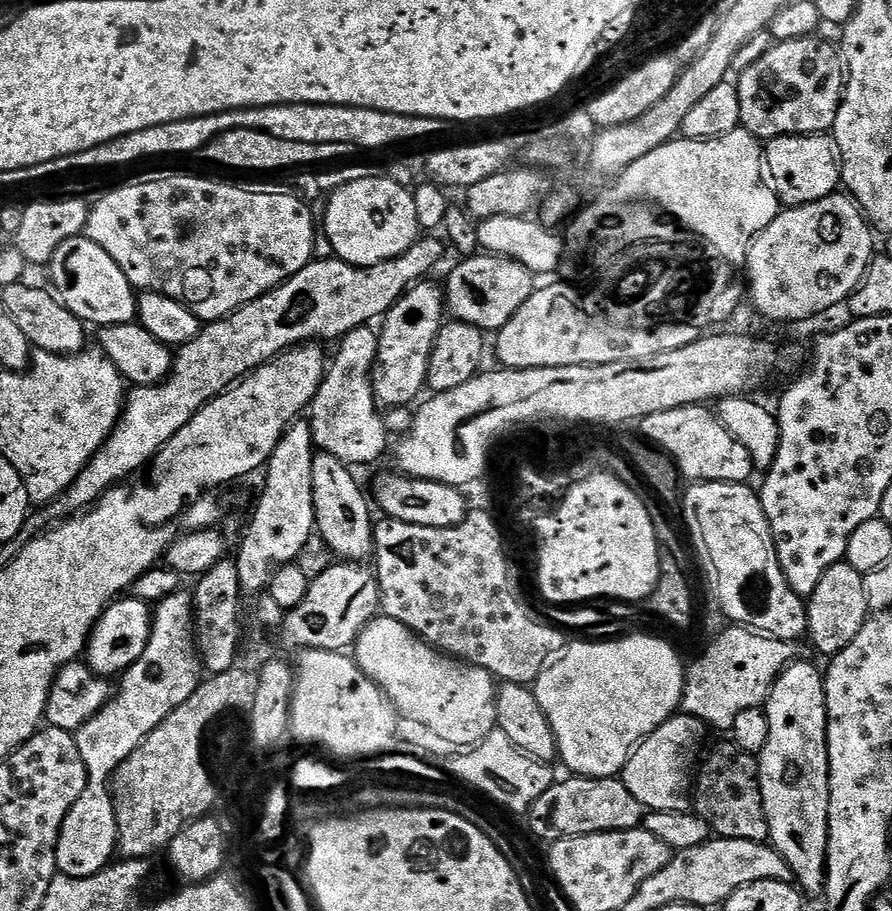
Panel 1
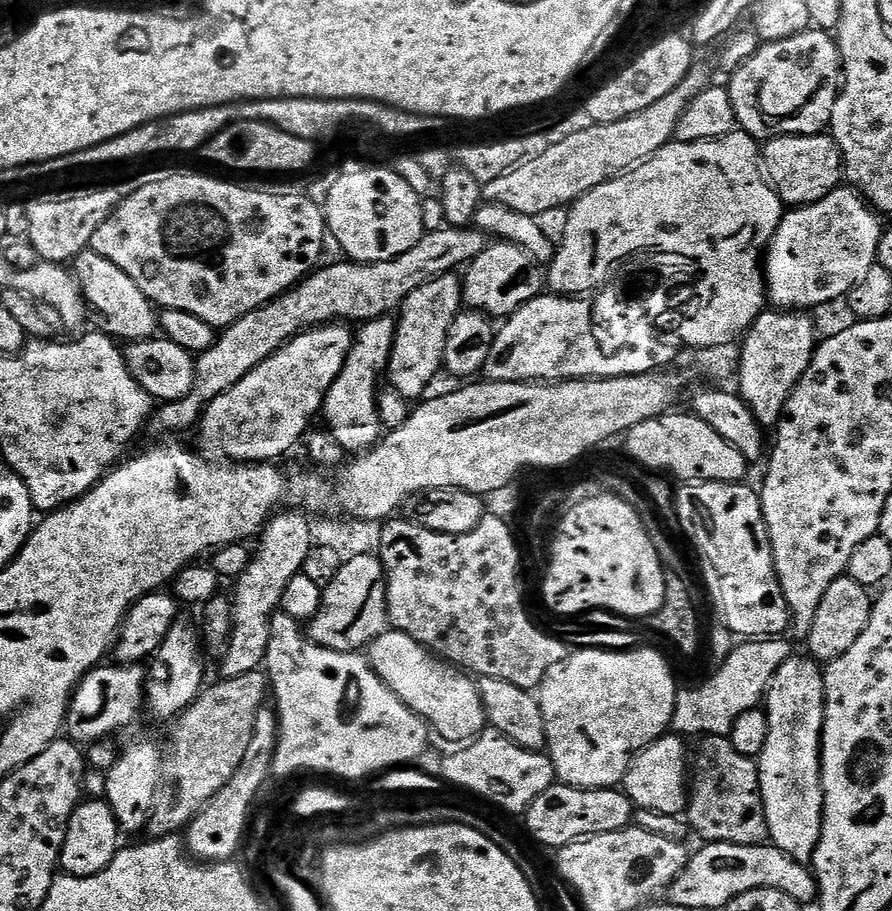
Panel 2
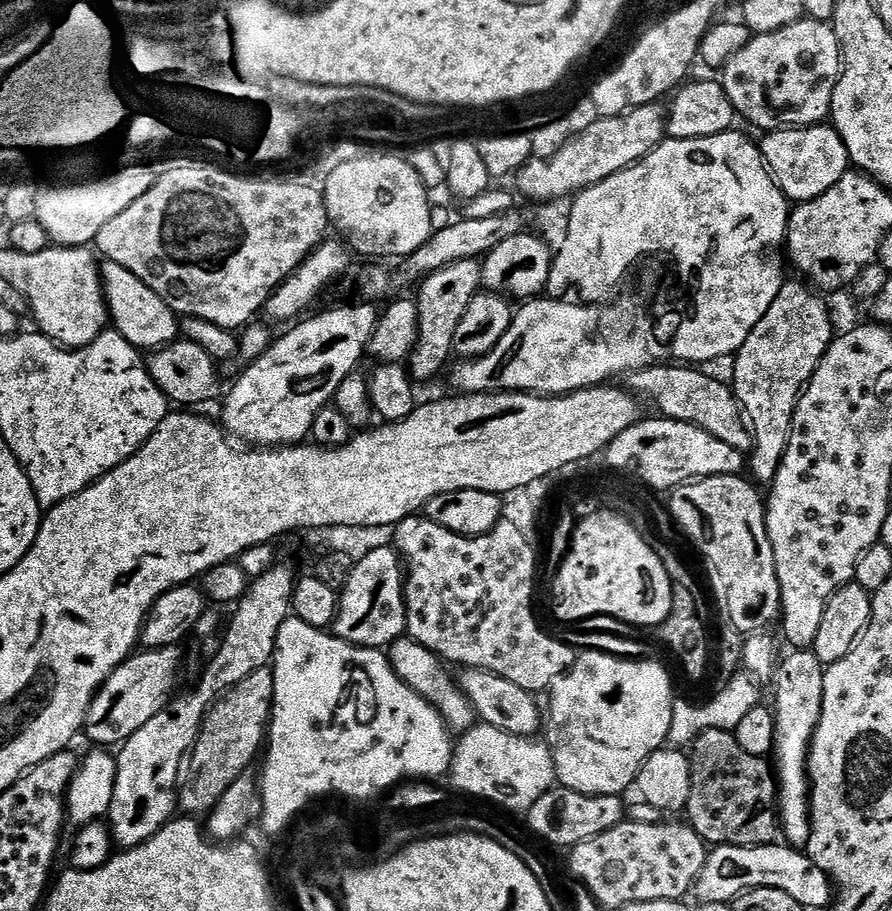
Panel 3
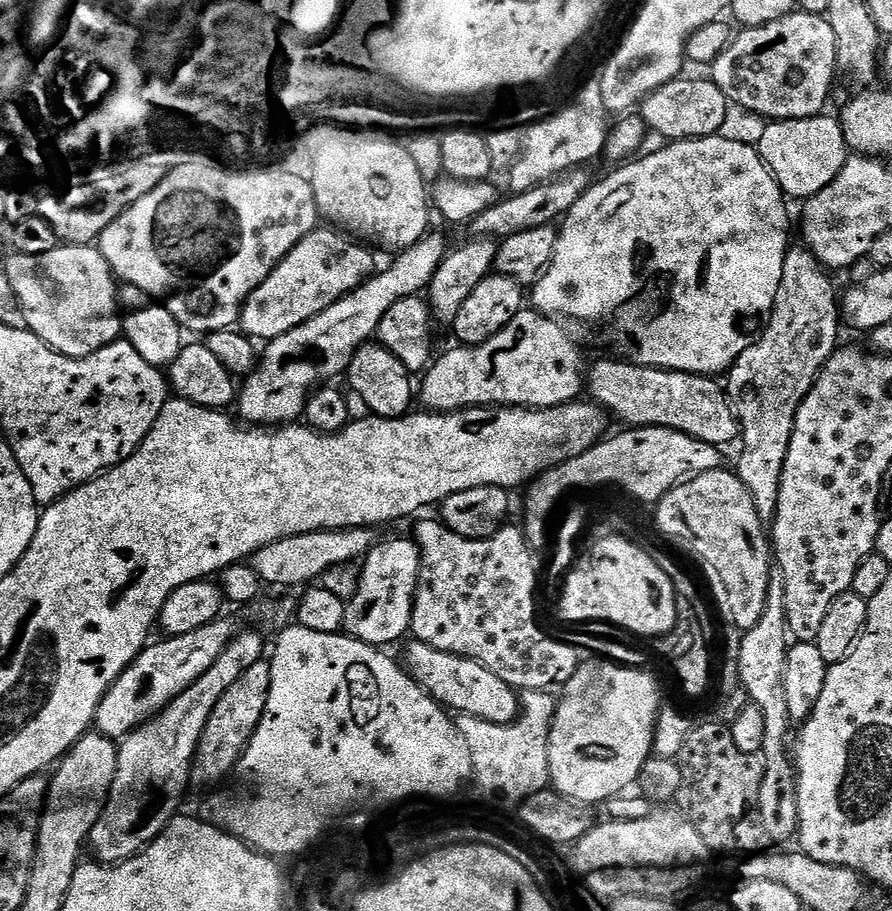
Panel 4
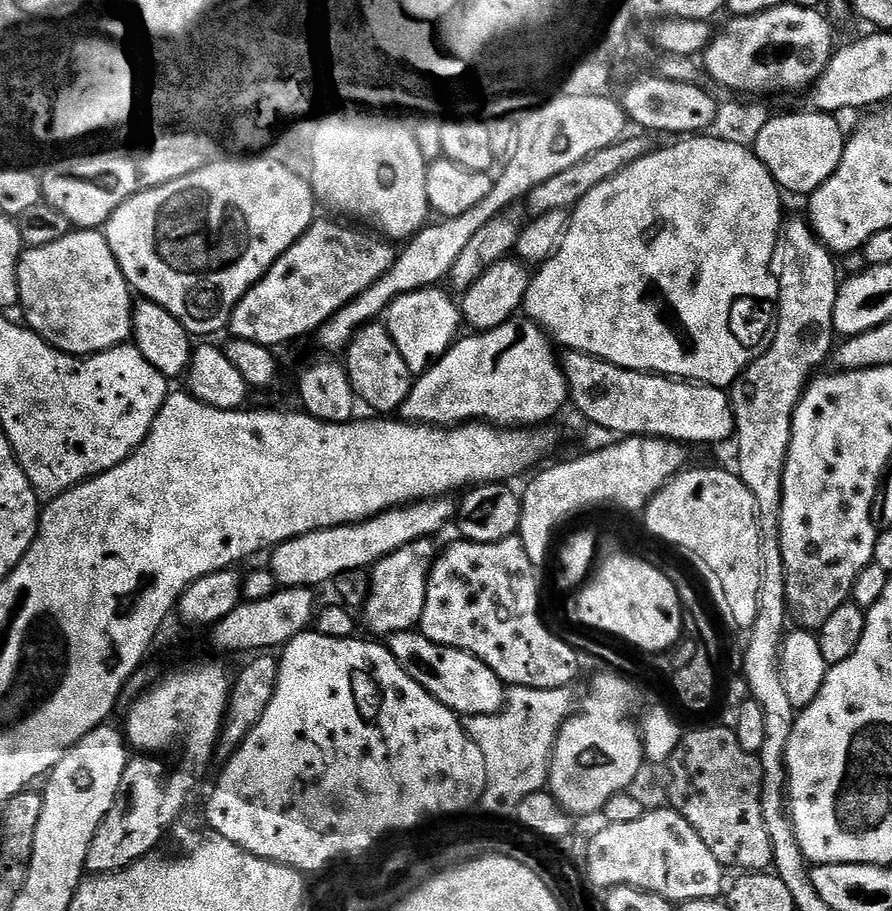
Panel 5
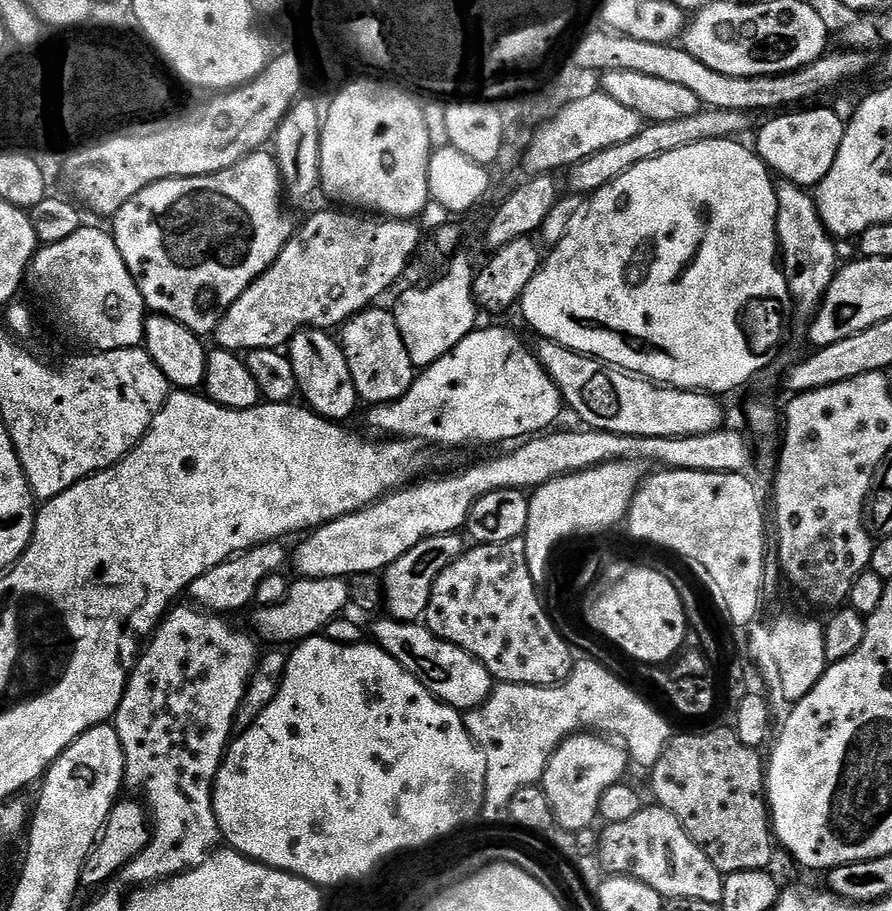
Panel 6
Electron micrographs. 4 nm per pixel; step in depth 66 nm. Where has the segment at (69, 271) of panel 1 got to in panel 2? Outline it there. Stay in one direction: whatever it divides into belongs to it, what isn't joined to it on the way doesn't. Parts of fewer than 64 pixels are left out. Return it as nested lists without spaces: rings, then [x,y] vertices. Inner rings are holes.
[[[85,250],[74,260],[74,271],[84,290],[85,301],[93,313],[104,319],[103,327],[124,342],[151,340],[158,332],[158,309],[148,296],[114,262],[94,251]]]

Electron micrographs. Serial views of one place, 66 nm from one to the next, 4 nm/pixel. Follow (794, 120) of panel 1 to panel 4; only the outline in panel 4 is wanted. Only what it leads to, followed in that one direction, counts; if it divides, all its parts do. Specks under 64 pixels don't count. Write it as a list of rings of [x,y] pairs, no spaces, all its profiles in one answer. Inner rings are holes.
[[[797,10],[786,14],[786,18],[778,18],[776,22],[766,22],[766,26],[741,27],[710,65],[710,78],[735,107],[737,104],[756,116],[765,116],[765,121],[801,120],[821,115],[827,109],[824,107],[828,104],[828,95],[836,80],[836,64],[836,35],[827,15],[815,16]]]

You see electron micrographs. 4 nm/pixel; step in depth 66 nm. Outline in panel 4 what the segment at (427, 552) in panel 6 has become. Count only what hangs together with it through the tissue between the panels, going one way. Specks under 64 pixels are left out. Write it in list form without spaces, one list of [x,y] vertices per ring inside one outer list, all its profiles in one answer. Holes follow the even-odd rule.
[[[415,539],[388,540],[385,544],[377,543],[367,556],[363,557],[360,570],[360,582],[358,594],[350,601],[347,601],[348,609],[344,619],[343,631],[373,646],[388,646],[395,640],[400,640],[409,635],[412,627],[412,611],[416,601],[416,587],[420,577],[420,547],[416,545]]]

